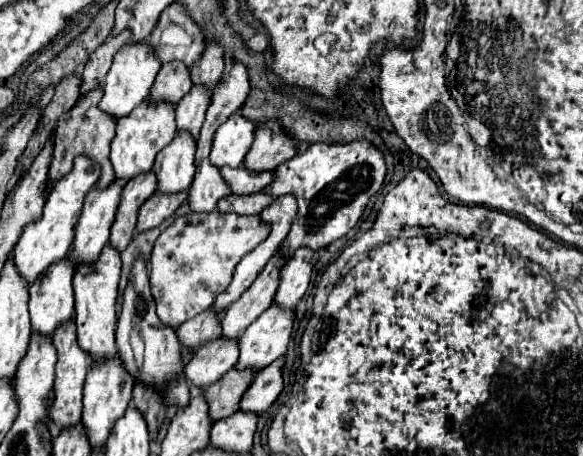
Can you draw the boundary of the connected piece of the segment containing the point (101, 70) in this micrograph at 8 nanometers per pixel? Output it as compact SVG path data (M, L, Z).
M124 30L120 36L110 36L102 46L98 46L98 50L90 56L88 64L84 66L84 70L80 72L80 92L88 94L94 88L100 88L104 84L104 78L112 66L112 58L114 54L120 50L120 46L128 44L130 32Z

